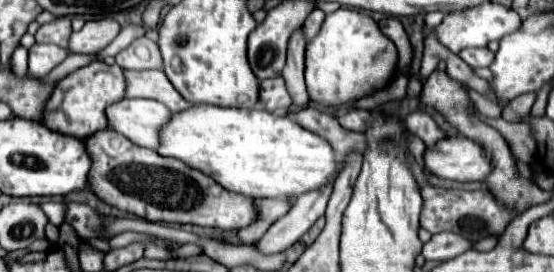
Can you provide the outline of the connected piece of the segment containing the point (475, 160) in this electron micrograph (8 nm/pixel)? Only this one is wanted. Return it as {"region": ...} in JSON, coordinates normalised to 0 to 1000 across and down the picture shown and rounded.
{"region":[[[825,496],[792,511],[789,533],[767,548],[767,614],[785,651],[839,673],[868,665],[883,636],[886,592],[872,540],[836,496]]]}

